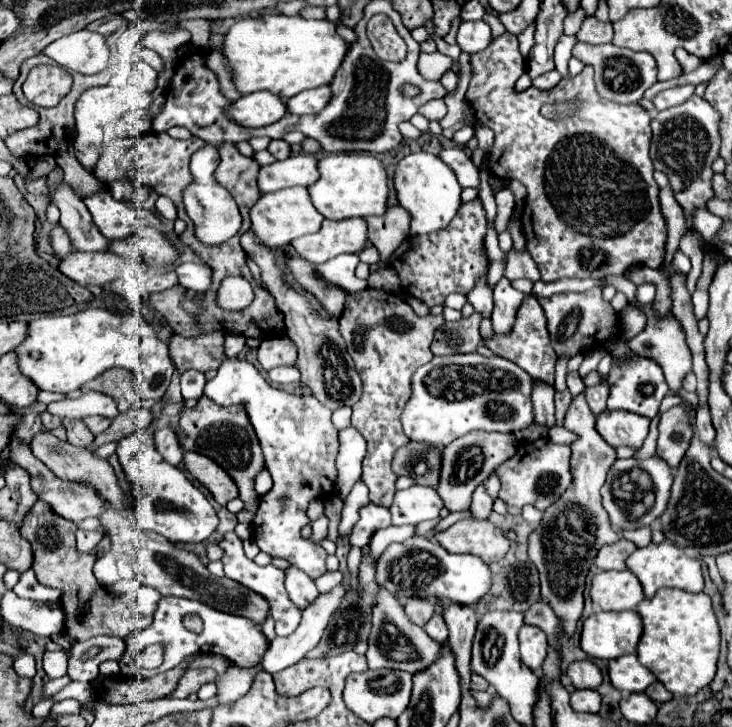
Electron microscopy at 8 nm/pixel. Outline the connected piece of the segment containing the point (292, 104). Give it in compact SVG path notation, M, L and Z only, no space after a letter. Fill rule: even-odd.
M321 86L321 88L309 90L309 92L299 92L297 96L289 98L285 102L285 106L287 106L287 112L291 112L291 114L315 114L325 108L329 98L331 98L331 88Z

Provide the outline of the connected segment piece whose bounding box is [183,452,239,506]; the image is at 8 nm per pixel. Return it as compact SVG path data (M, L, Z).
M185 452L183 460L185 460L187 472L193 478L197 478L219 504L225 506L229 500L239 496L239 488L235 480L211 458L205 458L203 454L197 454L197 452Z

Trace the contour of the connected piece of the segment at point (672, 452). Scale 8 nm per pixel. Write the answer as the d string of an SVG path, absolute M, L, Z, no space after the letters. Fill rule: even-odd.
M675 406L667 410L659 420L659 438L657 438L657 454L671 466L677 468L681 462L685 448L691 440L691 426L683 406Z

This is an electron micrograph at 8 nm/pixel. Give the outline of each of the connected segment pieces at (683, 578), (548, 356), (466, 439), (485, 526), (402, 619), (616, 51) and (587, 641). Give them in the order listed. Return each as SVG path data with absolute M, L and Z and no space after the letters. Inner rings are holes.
M661 542L661 544L649 544L645 548L637 548L629 558L627 558L627 570L633 572L641 586L645 596L653 596L659 588L679 588L685 592L701 592L703 590L703 576L701 576L701 564L693 558L689 558L681 548Z
M526 296L517 311L517 320L515 320L511 334L505 334L505 336L495 334L487 342L487 348L491 348L497 356L503 356L503 358L515 362L529 376L533 376L537 380L545 380L547 384L553 384L553 380L555 380L555 356L553 356L553 348L549 344L545 314L543 314L543 308L539 306L537 300L536 297Z
M483 430L469 432L469 436L461 436L453 440L445 448L445 462L441 466L441 484L437 486L437 492L445 502L445 506L451 512L467 510L471 504L473 490L481 482L485 482L495 468L499 468L505 460L515 455L517 444L519 440L515 438L513 432L483 432Z
M475 518L455 522L451 528L435 532L433 540L453 554L475 554L485 564L501 560L509 550L509 540L497 526L489 520Z
M385 588L379 590L377 604L373 608L373 628L369 636L369 650L367 650L367 664L371 670L377 668L391 668L403 670L409 674L417 674L429 668L441 656L441 644L437 644L423 628L417 628L403 612L403 604Z
M577 42L573 48L573 56L583 64L595 68L595 84L601 98L617 102L617 104L635 104L643 98L645 90L657 82L657 66L655 58L649 52L635 52L629 48L619 48L615 44L583 44Z
M635 610L597 612L583 622L581 650L589 658L605 660L635 654L641 630L641 618L637 618Z

